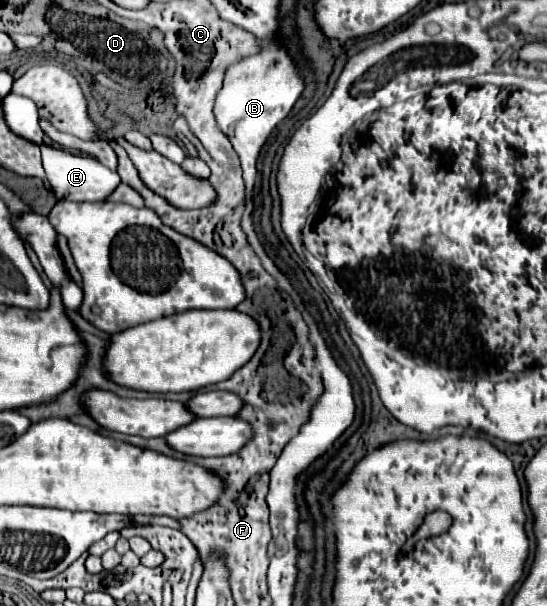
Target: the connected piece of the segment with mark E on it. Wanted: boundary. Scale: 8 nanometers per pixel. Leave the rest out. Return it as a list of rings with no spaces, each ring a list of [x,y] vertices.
[[[44,142],[40,148],[42,148],[42,164],[50,184],[56,190],[56,198],[62,198],[62,200],[70,198],[74,202],[100,202],[100,200],[106,200],[112,194],[112,190],[120,184],[118,174],[108,170],[92,156],[78,156],[78,154],[48,146]]]

